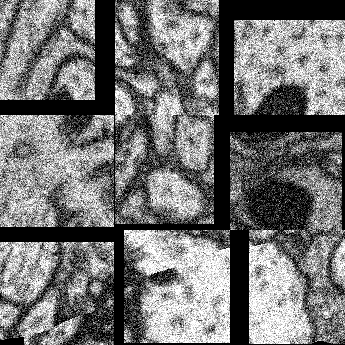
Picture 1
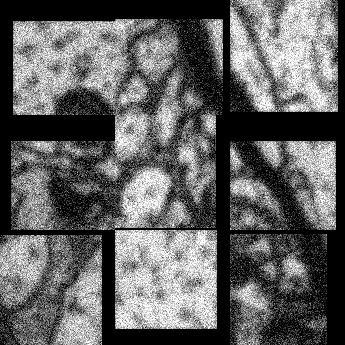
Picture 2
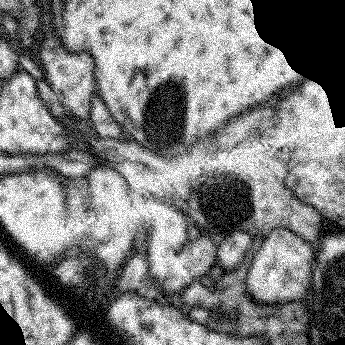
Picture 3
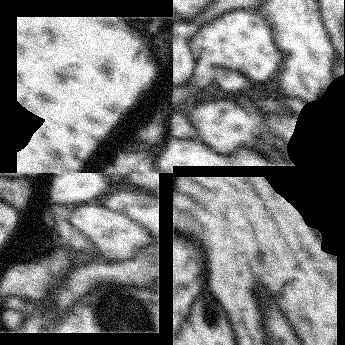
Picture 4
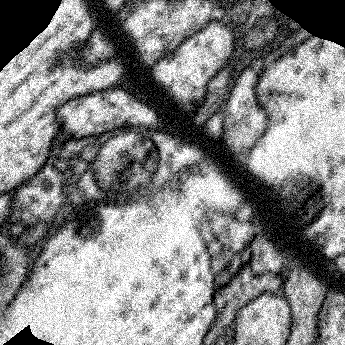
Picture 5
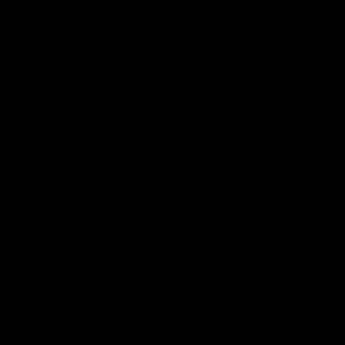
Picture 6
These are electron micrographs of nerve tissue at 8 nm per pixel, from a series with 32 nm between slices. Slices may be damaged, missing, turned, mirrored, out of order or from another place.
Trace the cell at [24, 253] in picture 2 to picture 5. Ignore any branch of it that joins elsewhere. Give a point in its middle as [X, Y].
[262, 329]

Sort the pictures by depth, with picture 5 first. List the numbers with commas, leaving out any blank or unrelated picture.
5, 2, 1, 3, 4

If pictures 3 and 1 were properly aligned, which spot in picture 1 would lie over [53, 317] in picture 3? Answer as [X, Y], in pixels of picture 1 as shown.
[35, 274]

